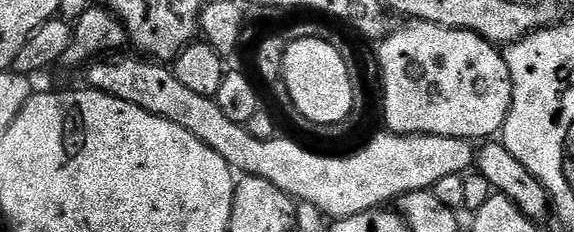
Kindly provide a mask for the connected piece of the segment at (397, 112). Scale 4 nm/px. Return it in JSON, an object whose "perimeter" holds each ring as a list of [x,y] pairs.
{"perimeter":[[[408,21],[405,24],[405,27],[397,26],[378,43],[378,47],[380,47],[380,71],[384,74],[384,123],[388,126],[385,128],[397,135],[441,135],[442,137],[458,137],[469,141],[477,141],[476,139],[488,141],[499,136],[512,104],[512,78],[501,48],[489,43],[482,36],[475,35],[472,31],[459,31],[453,27],[443,27],[419,21]]]}

